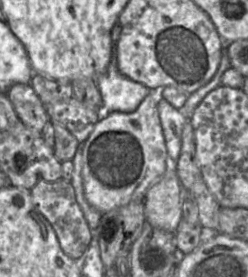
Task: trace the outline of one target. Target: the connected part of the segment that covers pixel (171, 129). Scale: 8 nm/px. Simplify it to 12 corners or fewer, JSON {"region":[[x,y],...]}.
{"region":[[157,94],[157,106],[171,165],[180,155],[188,118]]}

